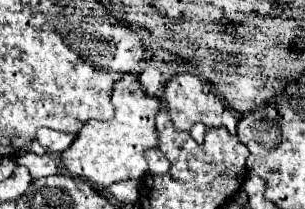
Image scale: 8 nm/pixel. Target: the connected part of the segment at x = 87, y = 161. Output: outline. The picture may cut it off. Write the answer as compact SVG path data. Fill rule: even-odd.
M125 75L121 81L115 83L111 91L111 101L115 107L115 117L111 121L87 121L71 147L59 153L63 167L73 177L83 177L91 185L103 189L119 181L145 177L147 163L143 159L143 151L149 147L157 147L155 113L159 109L159 99L149 97L139 87L137 77Z

